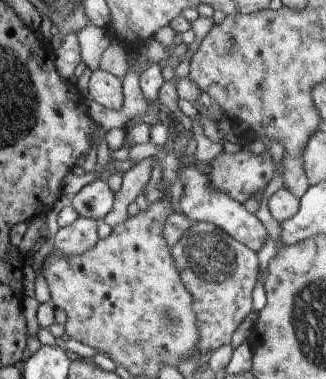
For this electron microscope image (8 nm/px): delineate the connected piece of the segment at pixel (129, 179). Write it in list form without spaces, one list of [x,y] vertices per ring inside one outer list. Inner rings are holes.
[[[148,158],[141,160],[136,166],[124,172],[121,176],[121,186],[114,193],[111,210],[103,216],[101,222],[105,222],[110,228],[114,228],[128,218],[127,208],[133,203],[136,195],[143,190],[144,184],[148,182],[150,171],[151,161]]]

